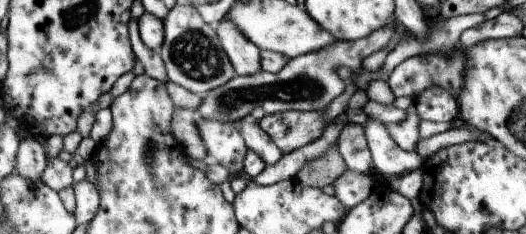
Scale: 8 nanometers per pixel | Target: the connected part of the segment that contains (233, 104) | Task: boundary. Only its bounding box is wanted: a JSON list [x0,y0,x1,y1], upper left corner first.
[198,25,395,123]

